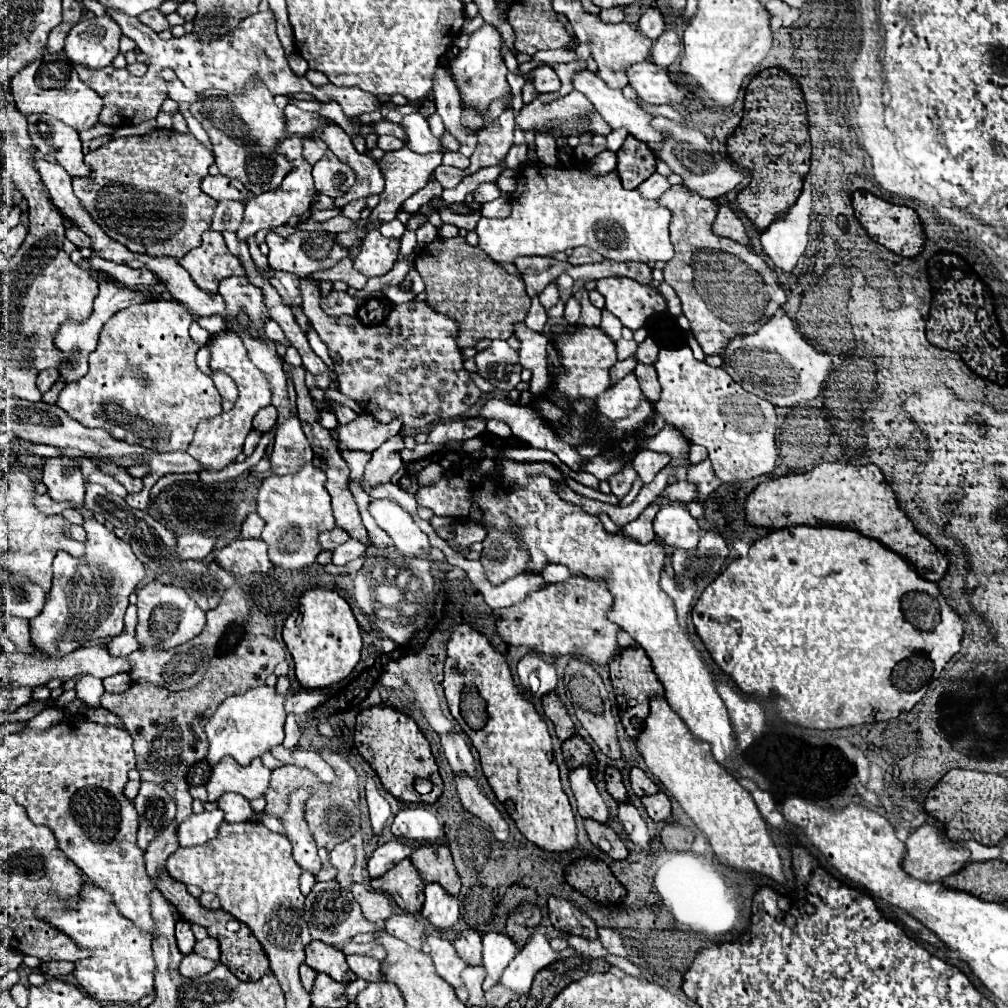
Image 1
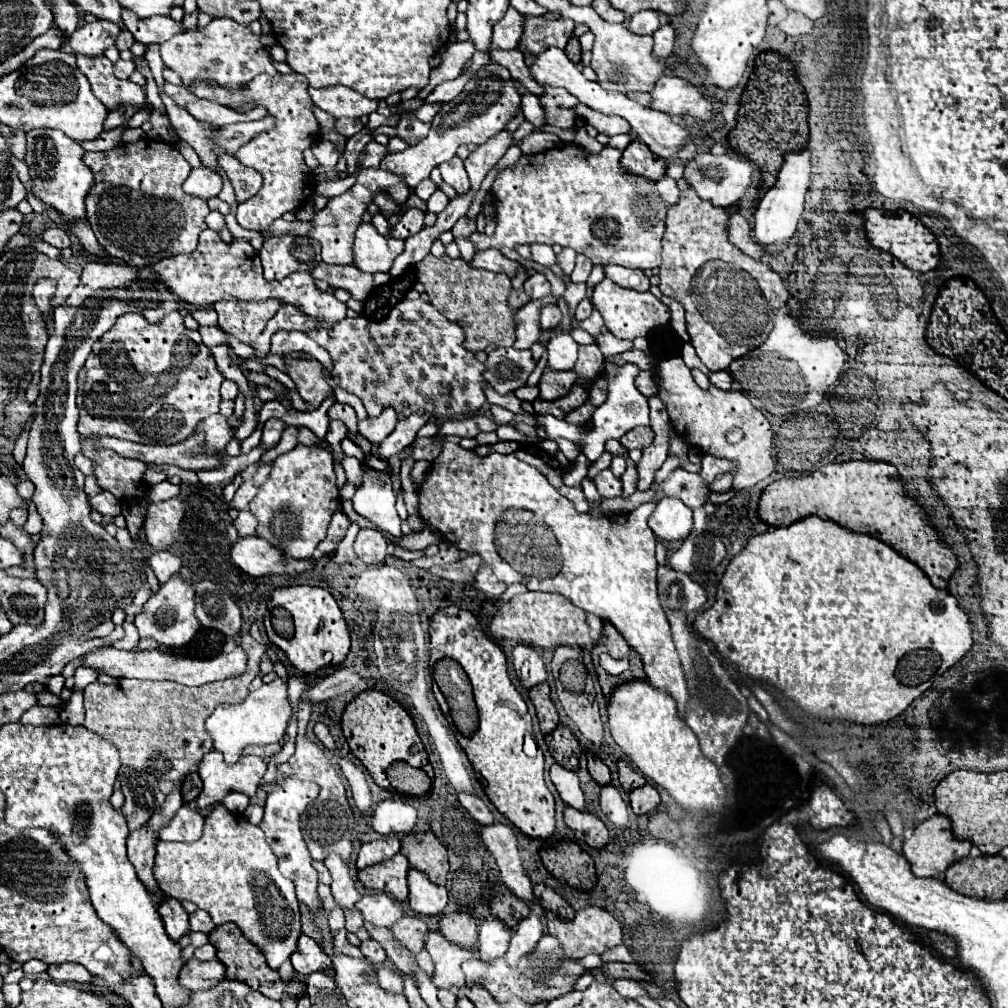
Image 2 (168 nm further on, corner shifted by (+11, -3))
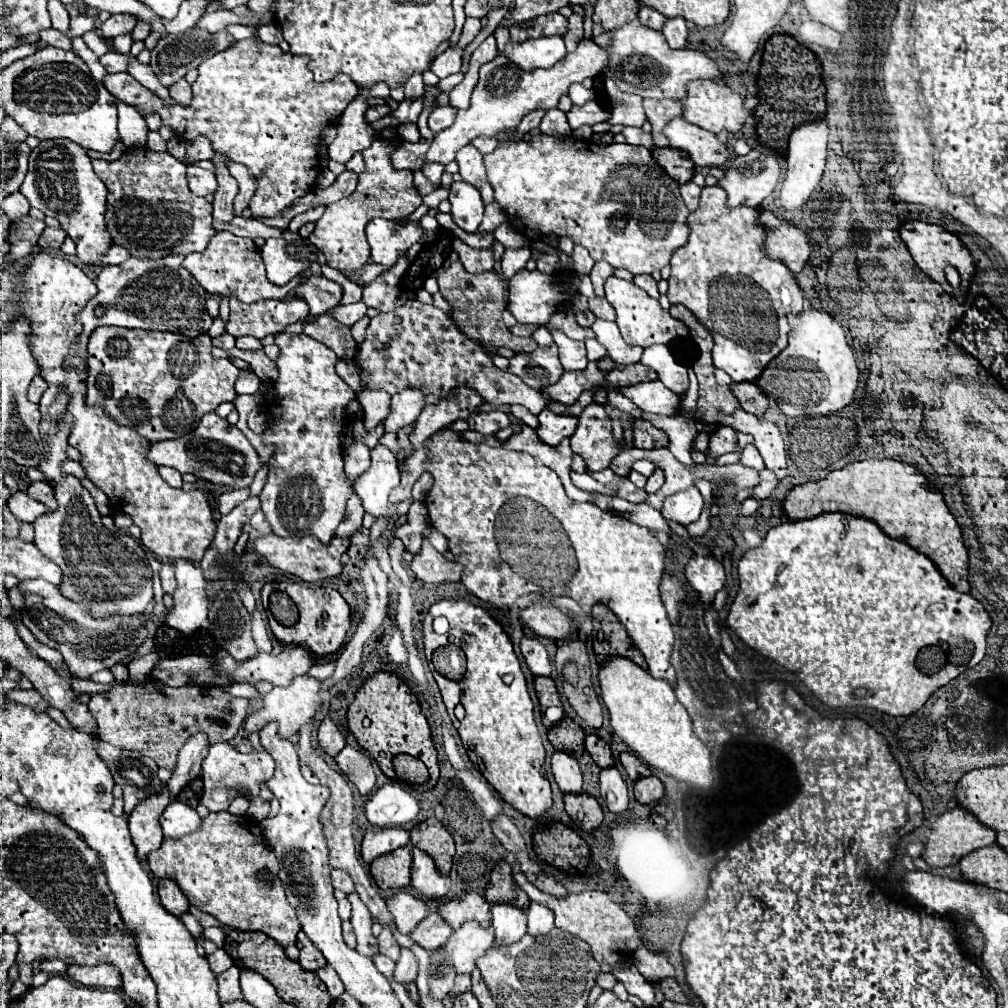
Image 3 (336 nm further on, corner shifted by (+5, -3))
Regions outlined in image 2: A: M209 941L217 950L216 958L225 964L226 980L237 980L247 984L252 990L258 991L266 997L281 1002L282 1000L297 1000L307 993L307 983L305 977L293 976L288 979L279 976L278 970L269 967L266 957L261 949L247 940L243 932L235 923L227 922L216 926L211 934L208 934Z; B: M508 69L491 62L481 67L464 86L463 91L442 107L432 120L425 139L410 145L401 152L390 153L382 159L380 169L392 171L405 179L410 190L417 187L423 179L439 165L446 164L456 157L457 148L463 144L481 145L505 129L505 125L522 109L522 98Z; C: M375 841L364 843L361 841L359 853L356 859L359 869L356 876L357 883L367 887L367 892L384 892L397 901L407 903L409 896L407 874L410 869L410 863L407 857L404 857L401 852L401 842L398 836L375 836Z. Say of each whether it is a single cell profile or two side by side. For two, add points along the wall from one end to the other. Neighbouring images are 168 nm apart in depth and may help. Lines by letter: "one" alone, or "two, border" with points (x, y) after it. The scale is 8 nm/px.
A: one
B: one
C: two, border (400, 852), (396, 852), (384, 860), (364, 866), (359, 870)

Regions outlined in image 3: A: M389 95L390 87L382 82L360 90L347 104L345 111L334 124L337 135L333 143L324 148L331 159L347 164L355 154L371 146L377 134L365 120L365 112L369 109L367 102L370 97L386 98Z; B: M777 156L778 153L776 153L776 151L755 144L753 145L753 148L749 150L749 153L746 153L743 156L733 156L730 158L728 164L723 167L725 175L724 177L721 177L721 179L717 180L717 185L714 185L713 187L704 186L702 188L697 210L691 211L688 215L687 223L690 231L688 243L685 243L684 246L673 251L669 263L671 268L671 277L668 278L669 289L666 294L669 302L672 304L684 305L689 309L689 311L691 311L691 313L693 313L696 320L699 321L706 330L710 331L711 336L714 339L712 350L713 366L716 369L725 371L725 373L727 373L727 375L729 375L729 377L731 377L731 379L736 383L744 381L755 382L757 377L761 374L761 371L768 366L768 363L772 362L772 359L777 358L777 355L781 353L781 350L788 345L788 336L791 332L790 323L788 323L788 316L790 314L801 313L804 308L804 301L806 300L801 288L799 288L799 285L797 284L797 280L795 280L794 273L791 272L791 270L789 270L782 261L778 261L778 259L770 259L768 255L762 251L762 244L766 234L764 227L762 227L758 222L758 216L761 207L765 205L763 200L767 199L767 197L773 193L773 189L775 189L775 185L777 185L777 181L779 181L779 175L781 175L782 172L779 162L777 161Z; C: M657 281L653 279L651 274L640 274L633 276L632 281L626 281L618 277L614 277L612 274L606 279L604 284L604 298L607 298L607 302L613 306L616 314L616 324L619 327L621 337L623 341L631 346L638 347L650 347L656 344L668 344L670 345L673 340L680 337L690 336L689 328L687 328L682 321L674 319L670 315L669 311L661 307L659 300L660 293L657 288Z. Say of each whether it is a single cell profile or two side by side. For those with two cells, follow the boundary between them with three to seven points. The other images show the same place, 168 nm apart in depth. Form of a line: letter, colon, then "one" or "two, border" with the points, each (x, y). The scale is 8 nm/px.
A: one
B: two, border (716, 186), (720, 186), (725, 191), (725, 203), (729, 207), (744, 203), (759, 209)
C: two, border (631, 282), (634, 282), (657, 300)

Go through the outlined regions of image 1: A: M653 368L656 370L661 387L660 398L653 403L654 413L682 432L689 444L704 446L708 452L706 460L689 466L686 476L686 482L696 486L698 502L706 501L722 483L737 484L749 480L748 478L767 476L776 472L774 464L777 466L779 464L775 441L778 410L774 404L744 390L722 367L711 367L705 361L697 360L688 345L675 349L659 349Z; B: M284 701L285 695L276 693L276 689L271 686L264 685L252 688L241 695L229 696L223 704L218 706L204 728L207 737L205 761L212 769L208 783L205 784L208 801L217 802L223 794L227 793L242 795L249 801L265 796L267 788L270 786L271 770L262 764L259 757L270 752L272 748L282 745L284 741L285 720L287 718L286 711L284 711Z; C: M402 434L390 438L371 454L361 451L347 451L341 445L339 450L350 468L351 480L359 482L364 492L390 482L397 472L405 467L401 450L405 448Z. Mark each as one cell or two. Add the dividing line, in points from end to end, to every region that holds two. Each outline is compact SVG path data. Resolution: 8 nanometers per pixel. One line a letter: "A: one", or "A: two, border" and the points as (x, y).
A: two, border (706, 459), (711, 464), (713, 473), (723, 482)
B: two, border (258, 757), (255, 757), (247, 765), (242, 765), (230, 755), (225, 755), (213, 769)
C: two, border (371, 454), (365, 463), (361, 479), (358, 481)

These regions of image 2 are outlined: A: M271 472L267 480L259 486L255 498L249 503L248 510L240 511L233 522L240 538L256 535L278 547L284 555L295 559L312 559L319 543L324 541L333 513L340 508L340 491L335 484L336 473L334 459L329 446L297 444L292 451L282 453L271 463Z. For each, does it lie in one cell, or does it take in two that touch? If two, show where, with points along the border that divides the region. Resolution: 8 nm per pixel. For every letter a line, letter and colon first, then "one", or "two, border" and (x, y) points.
A: two, border (247, 510), (256, 519), (256, 534)

